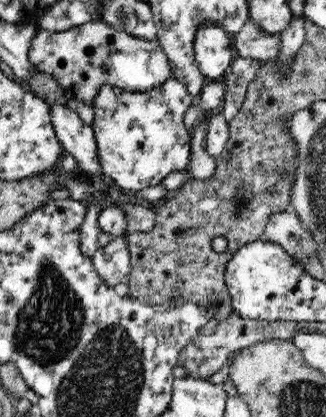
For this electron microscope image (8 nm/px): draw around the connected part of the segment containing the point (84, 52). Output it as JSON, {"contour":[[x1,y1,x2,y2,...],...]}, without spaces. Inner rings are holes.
{"contour":[[98,19,62,33,38,29,30,43,28,59,37,72,51,74,63,87,67,98,74,97,89,106,104,84,145,92,173,78,170,61,157,39,134,37]]}

